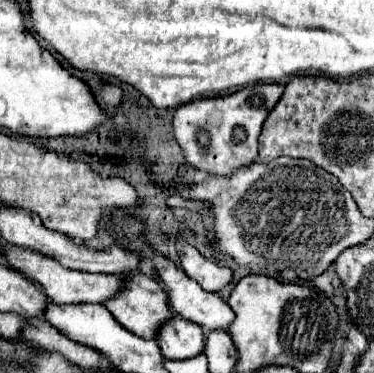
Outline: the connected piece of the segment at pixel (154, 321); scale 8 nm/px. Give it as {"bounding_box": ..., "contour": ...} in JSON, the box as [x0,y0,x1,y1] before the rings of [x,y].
{"bounding_box":[105,272,175,340],"contour":[[[131,272],[129,280],[125,284],[125,290],[121,294],[117,294],[115,298],[107,300],[105,308],[115,316],[115,320],[123,328],[127,328],[129,332],[133,332],[141,338],[147,338],[147,340],[157,340],[163,322],[169,322],[175,316],[173,310],[169,310],[169,296],[165,294],[163,286],[155,278],[149,278],[141,272]]]}

